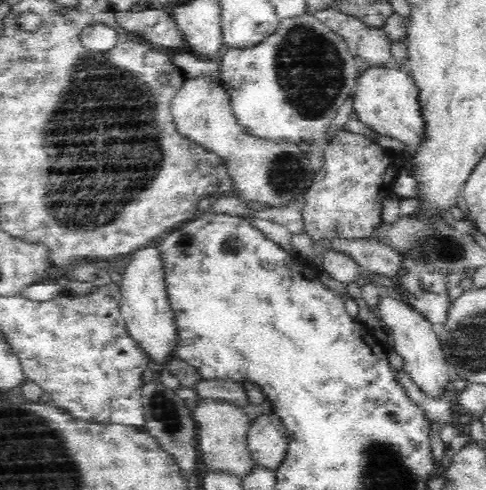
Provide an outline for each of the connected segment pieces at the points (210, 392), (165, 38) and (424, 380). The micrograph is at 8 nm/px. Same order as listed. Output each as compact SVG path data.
M201 378L194 384L193 388L197 392L198 398L228 401L228 403L238 405L238 407L249 404L246 390L240 383L218 379L204 380Z
M151 9L140 12L115 12L117 24L128 33L140 35L144 42L171 50L184 44L183 35L179 32L174 20L165 10Z
M388 295L380 296L375 310L378 318L381 318L382 322L384 322L386 330L392 334L396 352L404 358L404 362L406 362L406 372L410 374L410 378L412 378L428 396L440 396L440 394L444 392L444 386L446 386L453 377L453 373L448 367L445 354L443 354L439 335L437 332L434 332L429 320L415 310L413 306L409 306L407 302L401 302L401 300L396 300Z

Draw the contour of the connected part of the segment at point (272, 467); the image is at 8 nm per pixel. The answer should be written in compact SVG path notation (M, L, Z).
M276 413L263 414L251 421L247 447L256 466L276 474L286 456L288 443L286 427Z

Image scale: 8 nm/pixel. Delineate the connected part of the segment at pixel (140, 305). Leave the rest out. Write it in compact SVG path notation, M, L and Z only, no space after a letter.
M146 247L134 251L132 262L128 264L121 286L121 315L125 320L127 332L139 344L143 352L148 352L160 364L166 364L174 354L170 354L178 344L178 329L175 323L175 314L171 310L166 271L161 260L161 252L154 247Z

